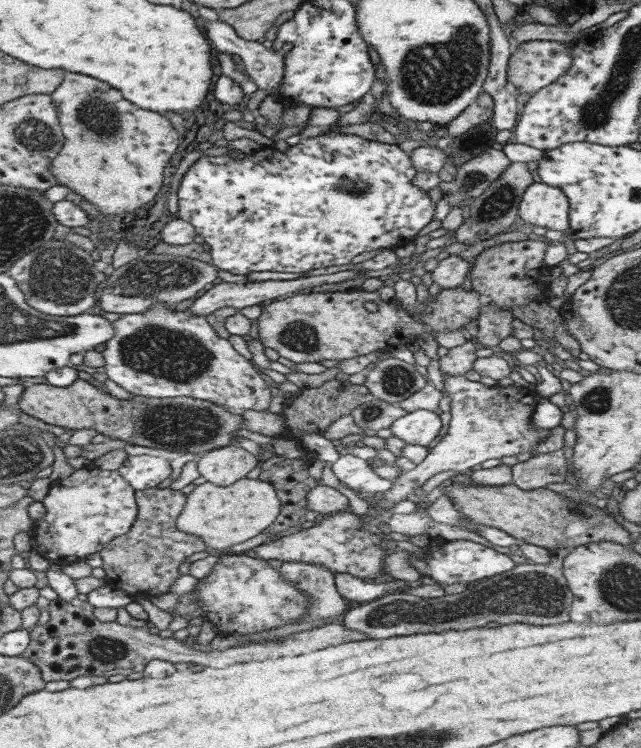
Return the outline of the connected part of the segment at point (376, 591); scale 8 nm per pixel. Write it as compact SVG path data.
M350 574L335 575L335 586L338 593L348 601L360 605L384 596L388 590L394 590L398 587L407 588L409 585L408 582L400 580L379 581L372 584L372 582L364 582L364 579L355 578Z

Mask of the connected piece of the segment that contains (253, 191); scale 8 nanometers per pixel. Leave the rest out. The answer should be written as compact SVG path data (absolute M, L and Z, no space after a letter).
M337 132L335 136L324 134L302 139L298 144L289 146L286 151L280 151L273 146L264 147L247 154L243 160L230 158L229 155L202 155L195 164L188 168L188 172L182 178L182 184L178 189L177 216L190 223L196 229L197 234L200 234L204 242L210 246L211 264L215 268L226 270L230 274L244 274L244 276L250 272L310 272L316 268L348 264L354 256L362 252L370 252L378 248L396 248L406 242L411 242L424 226L428 226L434 220L434 214L436 214L436 203L430 199L428 191L413 186L417 174L409 153L398 145L367 140L358 135L340 132Z

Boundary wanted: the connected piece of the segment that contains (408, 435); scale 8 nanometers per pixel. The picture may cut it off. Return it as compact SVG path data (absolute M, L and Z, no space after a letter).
M424 409L407 412L390 426L393 436L401 438L407 444L419 444L425 447L438 436L441 428L440 413Z

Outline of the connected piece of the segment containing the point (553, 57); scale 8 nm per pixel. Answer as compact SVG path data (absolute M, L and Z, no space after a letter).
M532 40L512 47L506 82L518 93L536 93L561 78L572 67L571 43L561 44L550 40Z

